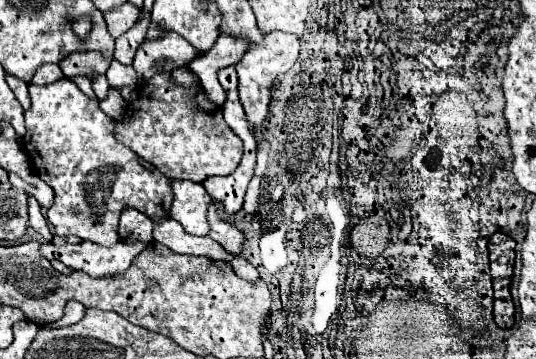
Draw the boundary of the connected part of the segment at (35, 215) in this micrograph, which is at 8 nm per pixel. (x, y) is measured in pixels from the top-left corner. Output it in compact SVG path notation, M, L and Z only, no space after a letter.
M27 197L29 201L29 227L33 227L43 239L51 241L51 233L49 233L49 227L47 227L47 219L41 215L41 205L35 201L35 197Z

